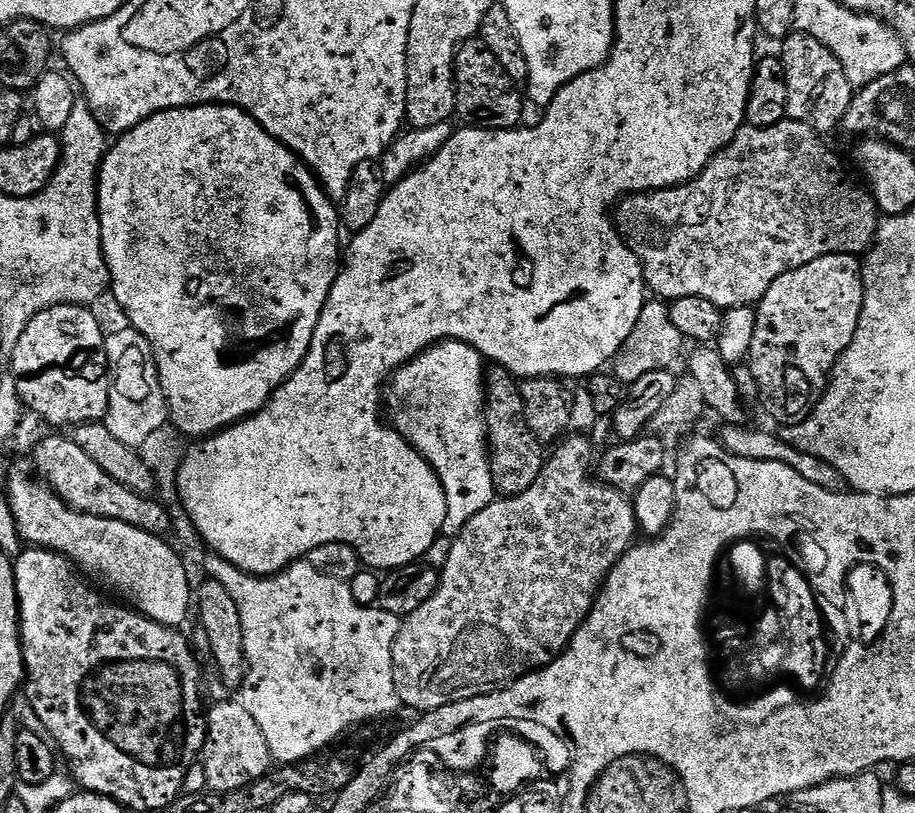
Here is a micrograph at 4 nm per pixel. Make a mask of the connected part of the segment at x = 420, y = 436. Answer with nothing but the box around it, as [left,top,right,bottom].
[391,340,498,538]

